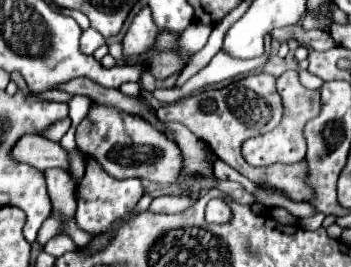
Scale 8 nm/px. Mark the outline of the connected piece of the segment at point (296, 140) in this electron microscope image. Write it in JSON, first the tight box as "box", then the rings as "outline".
{"box":[242,70,322,166],"outline":[[[288,70],[282,76],[278,76],[278,94],[282,96],[282,102],[284,102],[284,120],[280,122],[280,126],[276,126],[268,134],[262,134],[258,138],[250,138],[242,144],[242,154],[244,154],[246,162],[250,162],[252,166],[270,166],[276,162],[292,164],[292,162],[298,162],[306,156],[304,126],[308,120],[312,120],[320,114],[320,108],[322,108],[320,92],[318,90],[306,90],[300,84],[298,72]]]}

